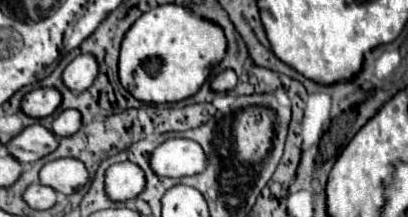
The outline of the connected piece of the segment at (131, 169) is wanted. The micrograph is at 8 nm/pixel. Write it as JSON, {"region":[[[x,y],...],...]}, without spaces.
{"region":[[[132,161],[116,163],[106,171],[106,195],[114,201],[138,197],[146,189],[146,175],[140,165]]]}

